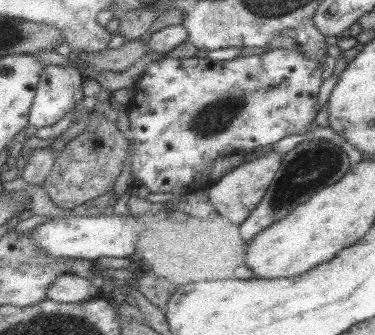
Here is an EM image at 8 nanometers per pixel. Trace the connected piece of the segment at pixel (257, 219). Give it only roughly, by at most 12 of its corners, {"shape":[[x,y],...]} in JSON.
{"shape":[[300,142],[257,208],[238,225],[244,245],[349,170],[340,146]]}

